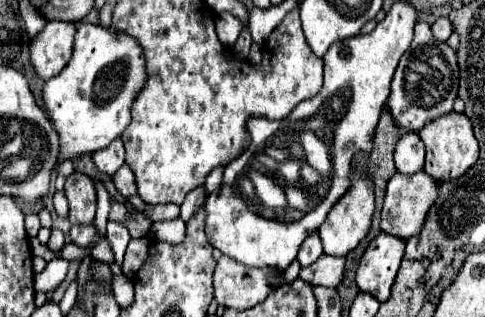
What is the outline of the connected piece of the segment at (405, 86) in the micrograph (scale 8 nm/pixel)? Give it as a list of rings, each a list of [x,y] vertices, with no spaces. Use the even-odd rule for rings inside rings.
[[[419,21],[415,25],[415,39],[411,49],[401,57],[391,83],[391,95],[387,107],[395,123],[407,131],[419,131],[427,123],[453,111],[453,103],[459,91],[459,63],[457,51],[447,41],[435,41],[431,25]]]

